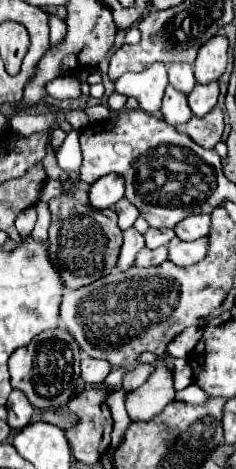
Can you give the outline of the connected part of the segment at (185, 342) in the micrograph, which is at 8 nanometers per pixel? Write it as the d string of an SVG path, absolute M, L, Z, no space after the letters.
M187 329L187 331L179 333L179 335L167 345L167 353L169 353L171 357L175 357L175 359L177 359L177 357L187 357L187 355L195 349L195 345L199 343L201 335L203 335L201 329Z

